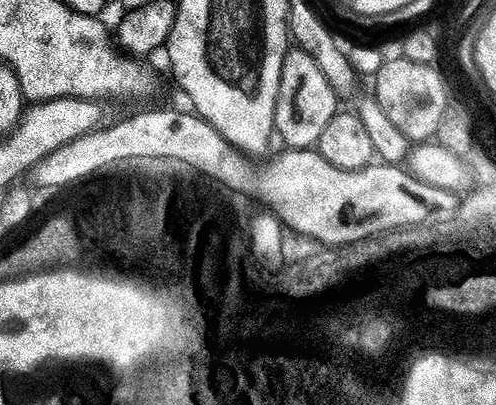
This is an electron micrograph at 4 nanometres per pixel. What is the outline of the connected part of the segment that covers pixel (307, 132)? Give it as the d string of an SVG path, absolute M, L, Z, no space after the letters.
M296 47L286 55L282 83L275 113L275 132L282 137L289 150L310 149L317 146L329 121L338 111L338 98L316 60Z

